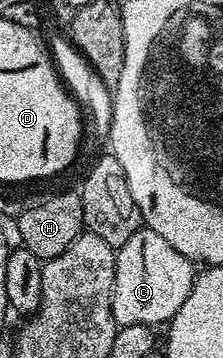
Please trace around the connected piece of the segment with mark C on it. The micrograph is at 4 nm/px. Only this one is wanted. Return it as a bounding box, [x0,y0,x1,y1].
[112,227,197,328]

